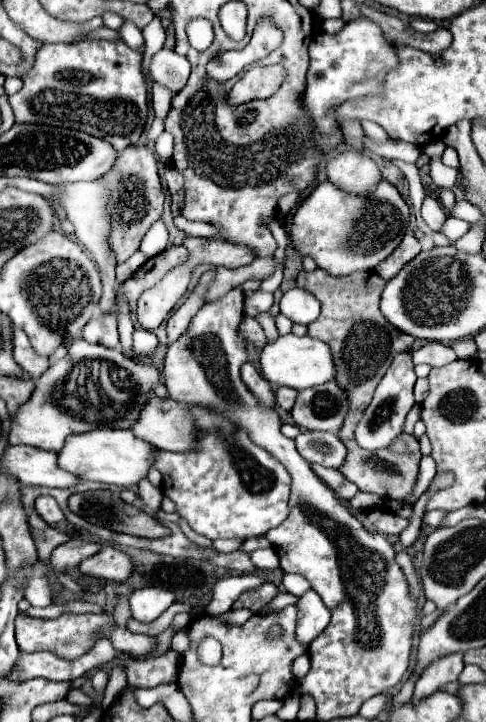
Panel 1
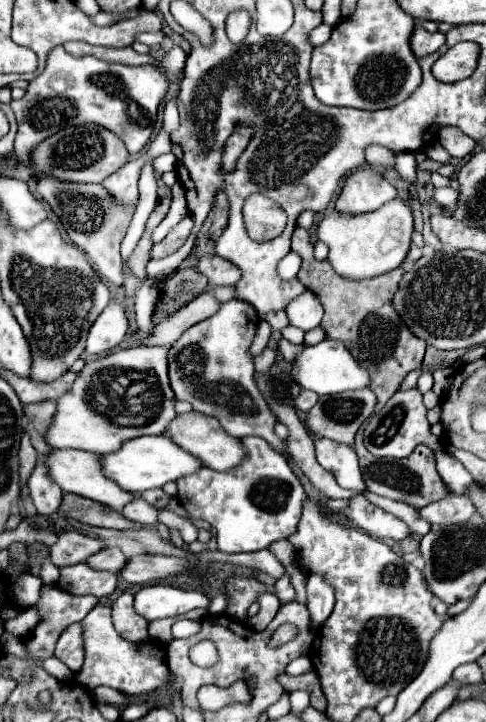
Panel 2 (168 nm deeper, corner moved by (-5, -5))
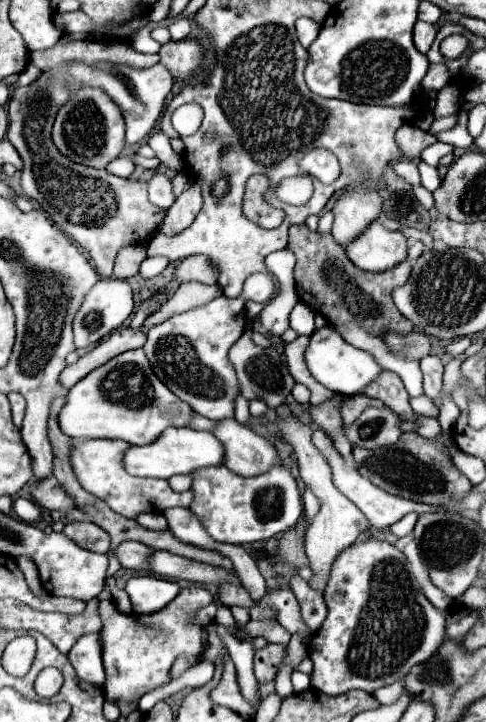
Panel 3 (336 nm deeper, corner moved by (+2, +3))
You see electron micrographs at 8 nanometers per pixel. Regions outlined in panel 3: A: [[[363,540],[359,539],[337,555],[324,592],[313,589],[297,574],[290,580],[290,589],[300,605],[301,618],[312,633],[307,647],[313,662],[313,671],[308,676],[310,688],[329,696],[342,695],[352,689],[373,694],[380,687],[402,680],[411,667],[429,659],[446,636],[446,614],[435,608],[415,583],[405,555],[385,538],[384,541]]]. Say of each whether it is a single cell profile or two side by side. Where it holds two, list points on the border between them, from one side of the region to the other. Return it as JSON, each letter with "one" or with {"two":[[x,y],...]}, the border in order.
{"A":{"two":[[324,592],[323,598],[327,607],[327,613],[324,621],[313,634]]}}

